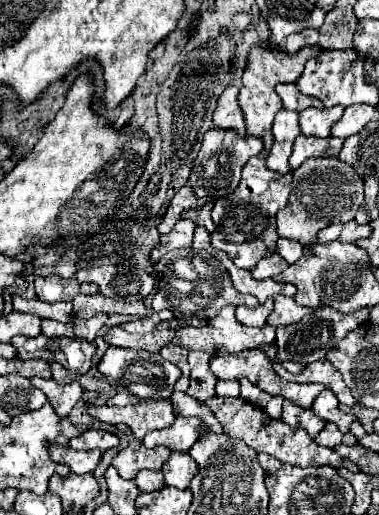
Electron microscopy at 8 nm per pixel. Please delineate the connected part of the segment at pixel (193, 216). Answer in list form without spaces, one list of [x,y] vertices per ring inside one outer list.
[[[214,202],[207,203],[203,206],[200,211],[185,211],[181,214],[181,219],[191,219],[197,225],[203,225],[209,233],[213,233],[217,227],[213,225],[213,220],[211,218],[211,211]]]

